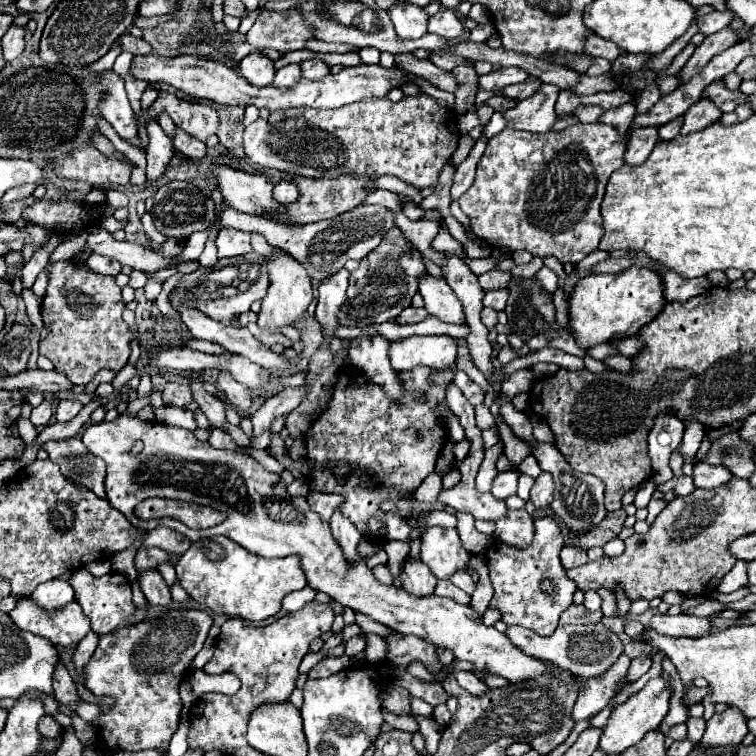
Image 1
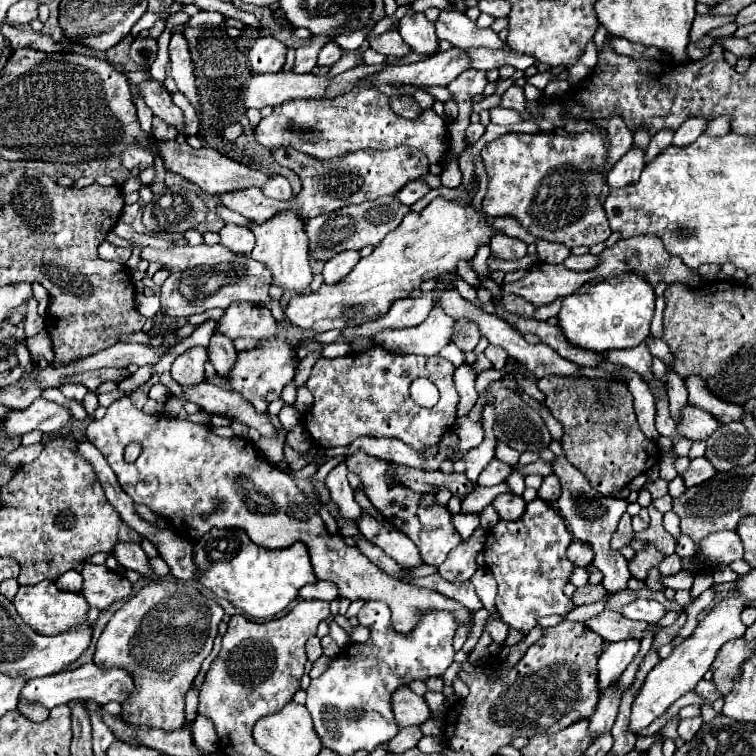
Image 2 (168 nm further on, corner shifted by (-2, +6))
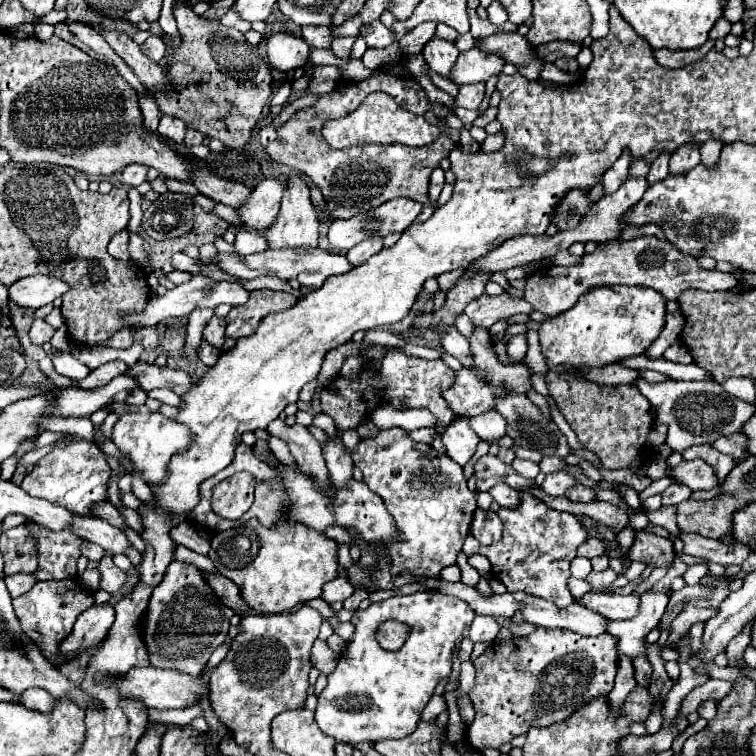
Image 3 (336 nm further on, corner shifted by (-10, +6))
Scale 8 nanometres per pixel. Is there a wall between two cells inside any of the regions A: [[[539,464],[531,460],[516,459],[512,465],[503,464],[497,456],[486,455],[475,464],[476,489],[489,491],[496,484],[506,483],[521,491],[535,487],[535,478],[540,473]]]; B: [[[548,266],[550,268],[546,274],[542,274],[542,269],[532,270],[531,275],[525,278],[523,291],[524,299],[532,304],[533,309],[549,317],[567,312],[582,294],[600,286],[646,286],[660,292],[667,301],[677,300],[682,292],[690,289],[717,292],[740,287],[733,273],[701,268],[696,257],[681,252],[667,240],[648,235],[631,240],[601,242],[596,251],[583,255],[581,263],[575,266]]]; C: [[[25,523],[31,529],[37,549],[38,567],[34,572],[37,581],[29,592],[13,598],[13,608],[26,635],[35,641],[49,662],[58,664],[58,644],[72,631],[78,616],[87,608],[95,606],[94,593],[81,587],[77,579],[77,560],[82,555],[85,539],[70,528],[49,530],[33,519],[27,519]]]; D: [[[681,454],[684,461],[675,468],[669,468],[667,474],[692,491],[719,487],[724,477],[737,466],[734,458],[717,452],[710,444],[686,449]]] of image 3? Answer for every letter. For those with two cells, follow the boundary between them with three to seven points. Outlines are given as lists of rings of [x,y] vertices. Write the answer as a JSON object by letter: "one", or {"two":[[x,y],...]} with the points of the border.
{"A":{"two":[[512,465],[511,467],[517,474],[533,481]]},"B":"one","C":{"two":[[76,577],[56,579],[37,581]]},"D":{"two":[[684,461],[693,458],[704,459],[713,468],[715,476],[720,481]]}}

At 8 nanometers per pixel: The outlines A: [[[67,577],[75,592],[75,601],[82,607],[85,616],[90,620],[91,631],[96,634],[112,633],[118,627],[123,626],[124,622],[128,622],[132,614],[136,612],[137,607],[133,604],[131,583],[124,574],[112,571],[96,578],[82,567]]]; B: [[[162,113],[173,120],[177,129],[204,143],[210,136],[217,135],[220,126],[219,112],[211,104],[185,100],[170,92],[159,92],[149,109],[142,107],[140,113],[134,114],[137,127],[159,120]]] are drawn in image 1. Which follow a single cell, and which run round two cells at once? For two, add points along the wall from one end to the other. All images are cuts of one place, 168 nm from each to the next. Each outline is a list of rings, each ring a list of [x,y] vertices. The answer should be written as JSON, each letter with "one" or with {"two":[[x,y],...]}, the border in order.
{"A":"one","B":"one"}

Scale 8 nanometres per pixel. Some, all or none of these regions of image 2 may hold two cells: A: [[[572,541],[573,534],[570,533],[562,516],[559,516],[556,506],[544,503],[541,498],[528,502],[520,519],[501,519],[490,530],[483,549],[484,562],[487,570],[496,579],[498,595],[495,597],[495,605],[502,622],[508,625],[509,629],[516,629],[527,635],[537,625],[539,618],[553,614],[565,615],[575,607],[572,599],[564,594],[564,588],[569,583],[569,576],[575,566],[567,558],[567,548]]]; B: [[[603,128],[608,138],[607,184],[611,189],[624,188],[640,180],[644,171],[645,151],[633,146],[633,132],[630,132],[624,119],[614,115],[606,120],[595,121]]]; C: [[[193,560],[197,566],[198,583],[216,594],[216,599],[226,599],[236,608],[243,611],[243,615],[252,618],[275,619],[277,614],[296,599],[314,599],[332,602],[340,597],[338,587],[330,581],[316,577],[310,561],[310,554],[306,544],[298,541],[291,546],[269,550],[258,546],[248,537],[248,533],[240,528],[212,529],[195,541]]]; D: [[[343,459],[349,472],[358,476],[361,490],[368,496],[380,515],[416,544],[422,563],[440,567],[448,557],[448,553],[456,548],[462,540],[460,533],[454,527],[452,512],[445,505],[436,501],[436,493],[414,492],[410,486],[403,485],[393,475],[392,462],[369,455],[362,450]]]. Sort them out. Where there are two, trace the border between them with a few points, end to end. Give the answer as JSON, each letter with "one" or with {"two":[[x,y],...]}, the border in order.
{"A":"one","B":{"two":[[633,146],[620,158],[607,170]]},"C":{"two":[[319,579],[304,585],[298,591],[299,597]]},"D":"one"}

